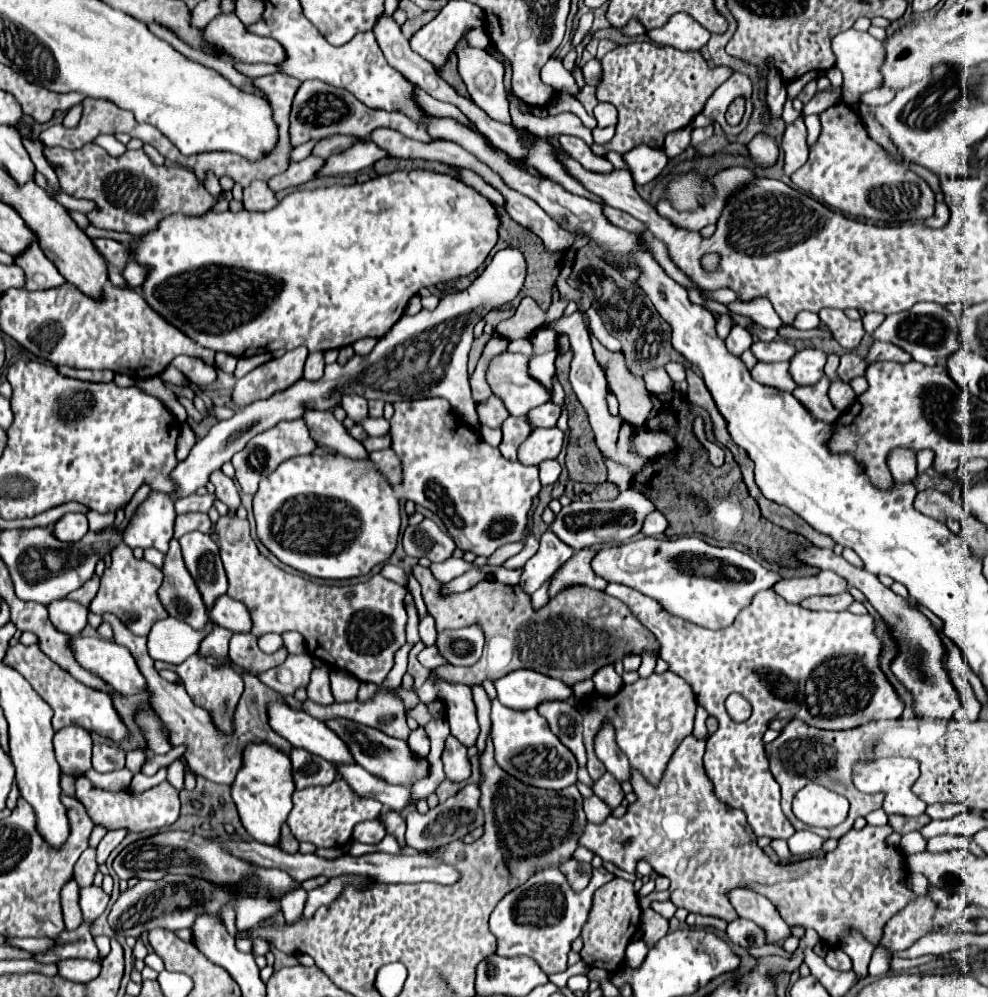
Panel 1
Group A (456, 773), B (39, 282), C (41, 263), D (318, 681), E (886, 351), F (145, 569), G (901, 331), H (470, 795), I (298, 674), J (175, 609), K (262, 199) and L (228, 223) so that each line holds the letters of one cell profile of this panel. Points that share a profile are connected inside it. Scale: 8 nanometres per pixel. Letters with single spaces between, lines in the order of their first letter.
A
B C
D
E
F
G
H
I
J
K
L

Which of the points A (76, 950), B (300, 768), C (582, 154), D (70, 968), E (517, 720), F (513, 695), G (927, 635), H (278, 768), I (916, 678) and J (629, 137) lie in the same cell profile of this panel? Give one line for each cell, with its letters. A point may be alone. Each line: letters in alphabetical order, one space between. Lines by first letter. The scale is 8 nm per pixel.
A
B
C
D
E
F
G I
H
J

